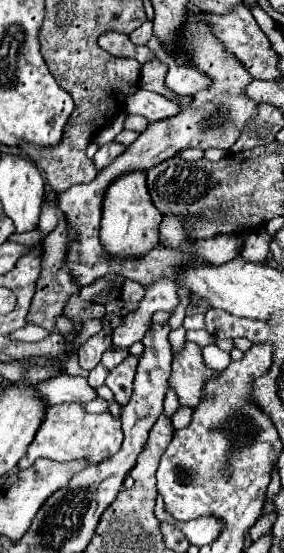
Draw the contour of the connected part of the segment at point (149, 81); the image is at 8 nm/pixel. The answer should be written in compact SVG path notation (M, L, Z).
M150 60L142 66L142 80L140 80L140 88L144 90L150 90L150 92L156 92L156 94L162 94L164 98L168 100L174 100L182 106L190 106L192 98L190 96L176 96L172 90L166 88L164 84L164 74L168 72L168 66L162 64L160 60Z

